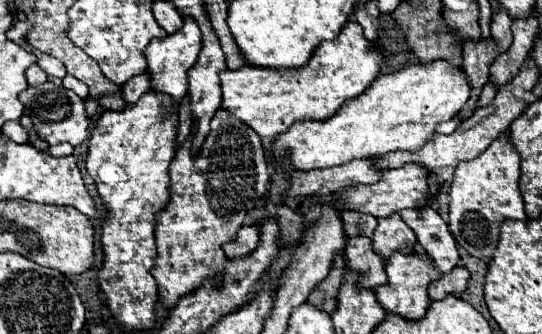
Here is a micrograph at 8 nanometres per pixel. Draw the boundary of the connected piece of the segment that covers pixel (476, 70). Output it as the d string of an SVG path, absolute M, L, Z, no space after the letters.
M488 37L488 39L470 39L470 41L464 41L464 63L462 63L462 69L466 71L466 77L472 85L472 95L470 95L470 101L466 103L466 107L458 113L460 117L470 117L474 113L474 107L476 107L476 99L480 95L480 89L482 85L486 83L488 75L490 75L490 65L492 61L498 57L498 45L494 43L494 37Z

